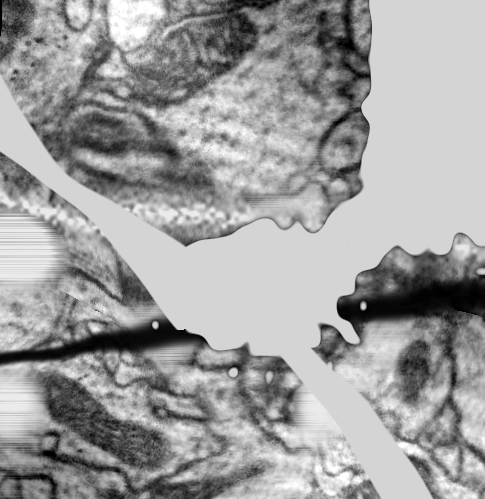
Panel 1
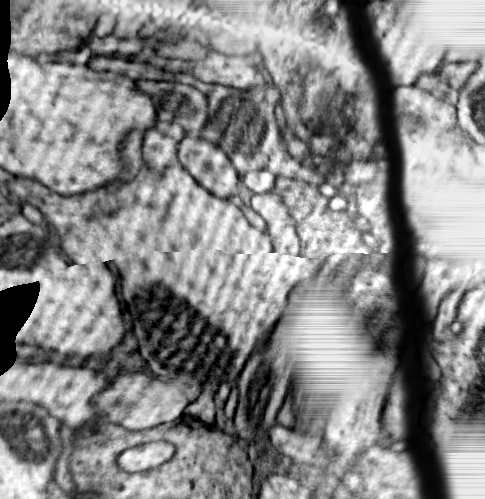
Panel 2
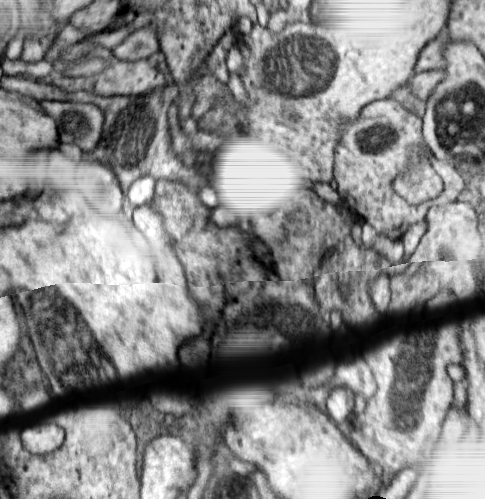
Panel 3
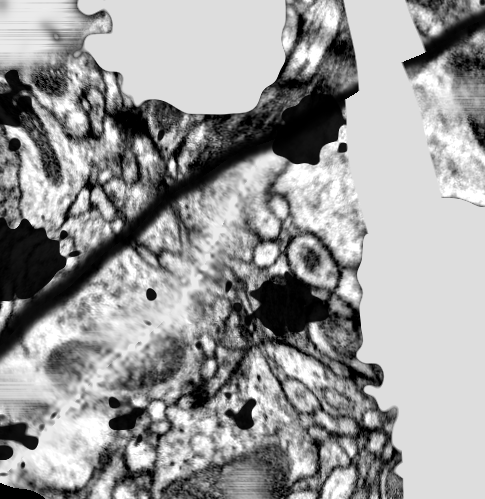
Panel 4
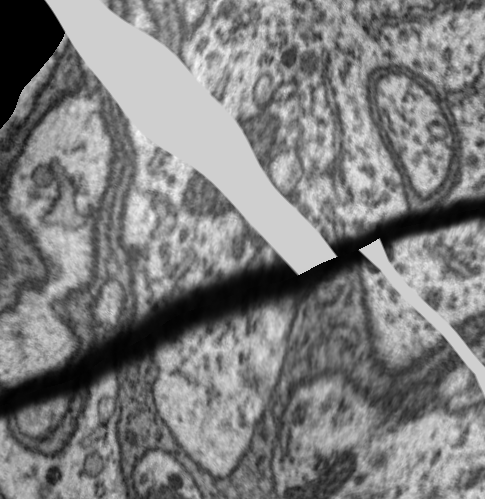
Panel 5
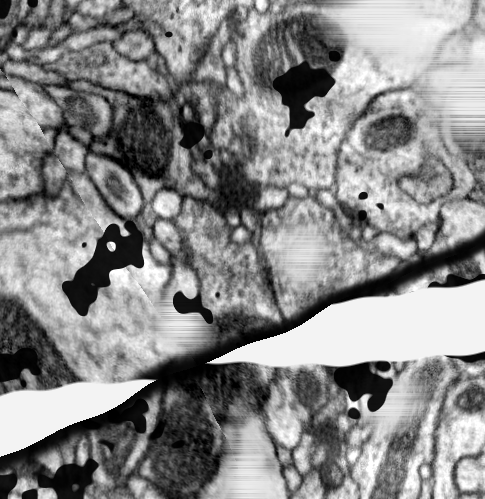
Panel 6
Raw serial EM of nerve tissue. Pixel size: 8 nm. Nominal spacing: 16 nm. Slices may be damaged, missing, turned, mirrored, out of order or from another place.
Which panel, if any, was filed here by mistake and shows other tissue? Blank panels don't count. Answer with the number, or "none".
5

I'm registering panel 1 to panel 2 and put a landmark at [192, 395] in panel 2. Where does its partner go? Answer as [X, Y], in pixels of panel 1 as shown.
[131, 58]

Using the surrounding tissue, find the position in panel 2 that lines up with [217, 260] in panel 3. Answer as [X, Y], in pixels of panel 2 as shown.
[327, 231]

